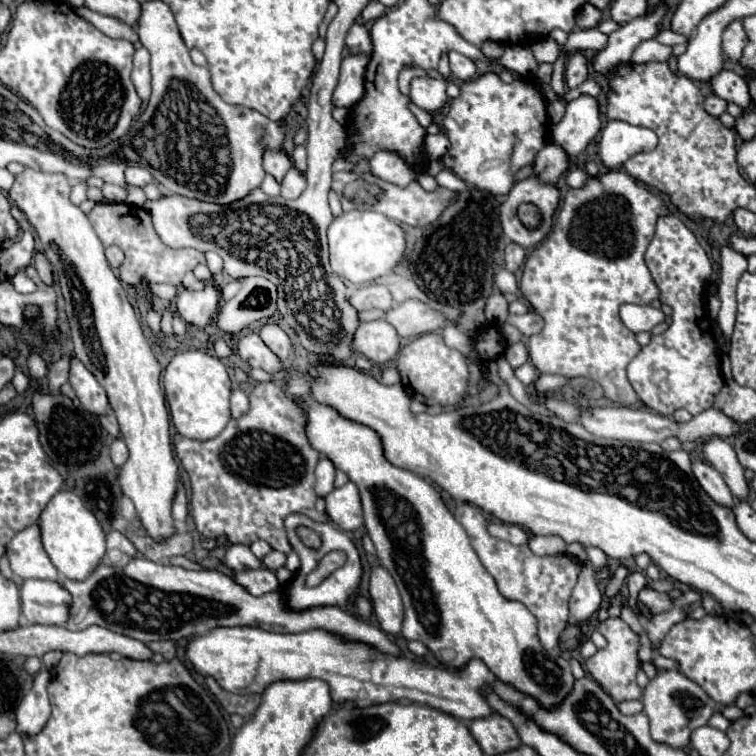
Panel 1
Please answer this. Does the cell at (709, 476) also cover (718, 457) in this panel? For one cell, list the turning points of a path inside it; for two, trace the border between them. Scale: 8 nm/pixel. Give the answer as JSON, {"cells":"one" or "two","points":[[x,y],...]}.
{"cells":"two","points":[[701,457],[720,472],[724,482],[726,482],[728,488],[730,488],[735,496],[736,501]]}

